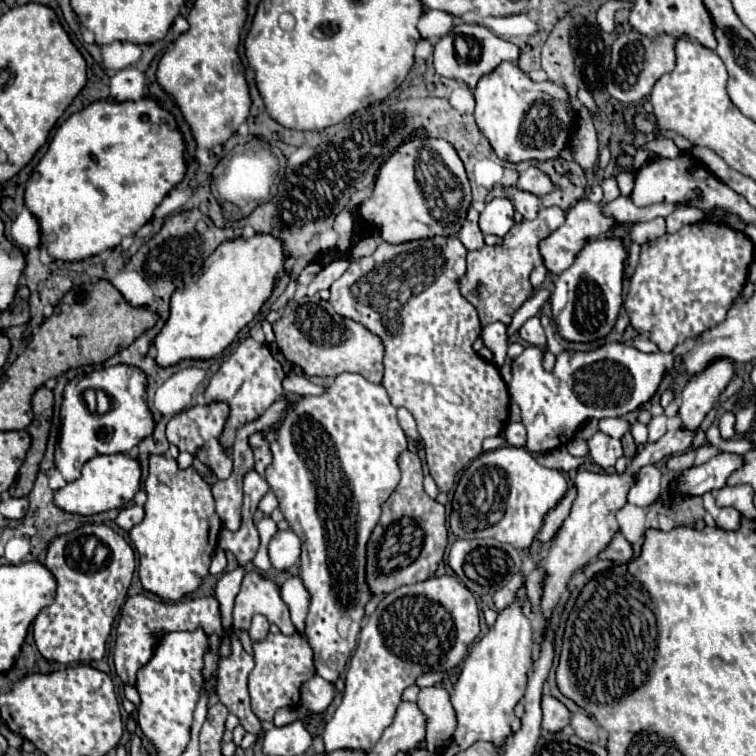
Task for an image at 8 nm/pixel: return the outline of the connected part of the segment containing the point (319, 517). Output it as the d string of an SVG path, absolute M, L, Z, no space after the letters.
M339 373L335 377L333 385L329 385L325 393L321 393L321 395L301 395L301 397L289 401L289 407L285 411L285 419L277 427L271 427L267 433L263 433L263 437L269 443L269 449L271 449L271 455L273 455L271 465L265 469L265 479L267 479L271 491L275 493L277 501L279 501L279 509L281 509L285 521L289 523L289 529L301 539L301 571L299 571L299 575L305 581L307 591L311 593L311 607L309 607L309 615L307 615L307 629L305 629L303 635L305 635L305 639L309 641L309 645L311 645L311 649L315 653L313 661L315 661L317 675L321 675L323 679L335 683L337 677L339 677L339 673L345 669L351 653L357 647L357 637L359 637L361 623L363 623L363 617L365 617L365 605L373 597L373 593L371 593L371 589L369 589L369 585L365 581L367 541L371 537L373 527L379 523L383 503L391 497L391 493L395 491L395 487L397 487L397 483L401 479L401 471L399 471L397 459L407 449L407 435L403 433L403 429L397 423L397 409L391 405L385 387L367 381L359 373Z

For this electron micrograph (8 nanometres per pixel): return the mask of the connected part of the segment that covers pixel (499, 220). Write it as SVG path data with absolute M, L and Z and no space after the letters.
M491 199L479 217L479 227L483 233L503 237L513 227L513 213L515 207L509 199Z

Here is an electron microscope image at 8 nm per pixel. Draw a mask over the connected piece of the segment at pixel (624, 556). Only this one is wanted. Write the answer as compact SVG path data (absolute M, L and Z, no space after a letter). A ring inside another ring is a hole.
M621 533L615 535L615 539L609 543L609 547L599 553L599 559L611 559L617 563L627 563L627 561L631 561L631 557L633 557L633 547Z

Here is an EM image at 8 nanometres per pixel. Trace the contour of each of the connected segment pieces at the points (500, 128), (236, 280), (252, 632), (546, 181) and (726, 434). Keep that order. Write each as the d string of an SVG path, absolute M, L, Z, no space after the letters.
M503 61L491 73L483 75L473 95L477 103L473 117L479 131L491 143L499 159L511 163L555 159L557 153L567 145L575 127L575 111L569 105L565 87L559 87L551 81L535 83L513 61Z
M253 235L251 239L233 239L221 243L203 263L199 277L175 291L169 303L169 319L155 335L155 361L159 367L171 367L181 361L207 361L219 355L237 333L259 313L275 287L275 273L283 267L283 243L271 235Z
M255 615L253 621L251 621L251 627L249 627L249 637L251 637L251 641L265 639L267 635L269 635L269 621L267 621L263 615Z
M531 165L527 171L523 171L519 175L517 187L541 197L541 195L547 195L553 189L553 183L551 183L551 179L541 169L537 169L535 165Z
M725 413L725 415L721 417L721 421L719 421L721 439L733 439L733 437L735 437L735 429L733 429L733 425L735 425L735 417L733 417L733 413Z

